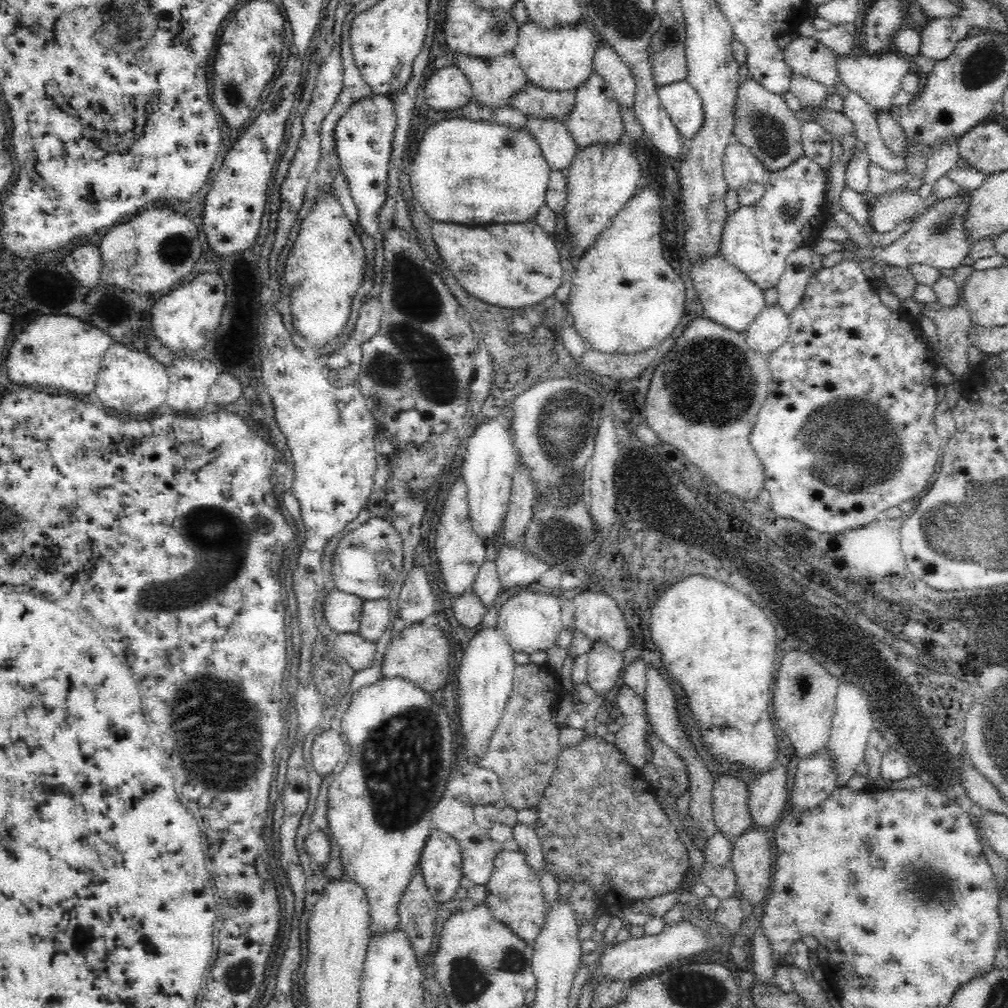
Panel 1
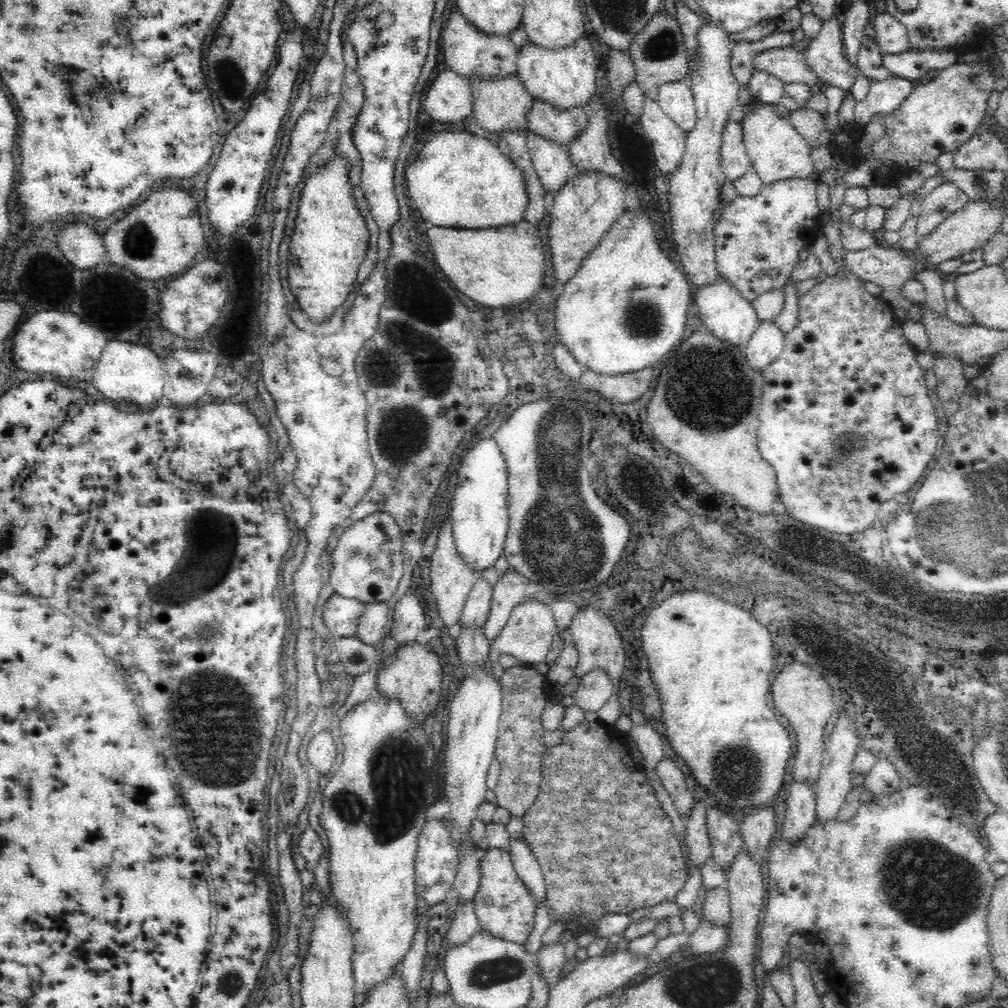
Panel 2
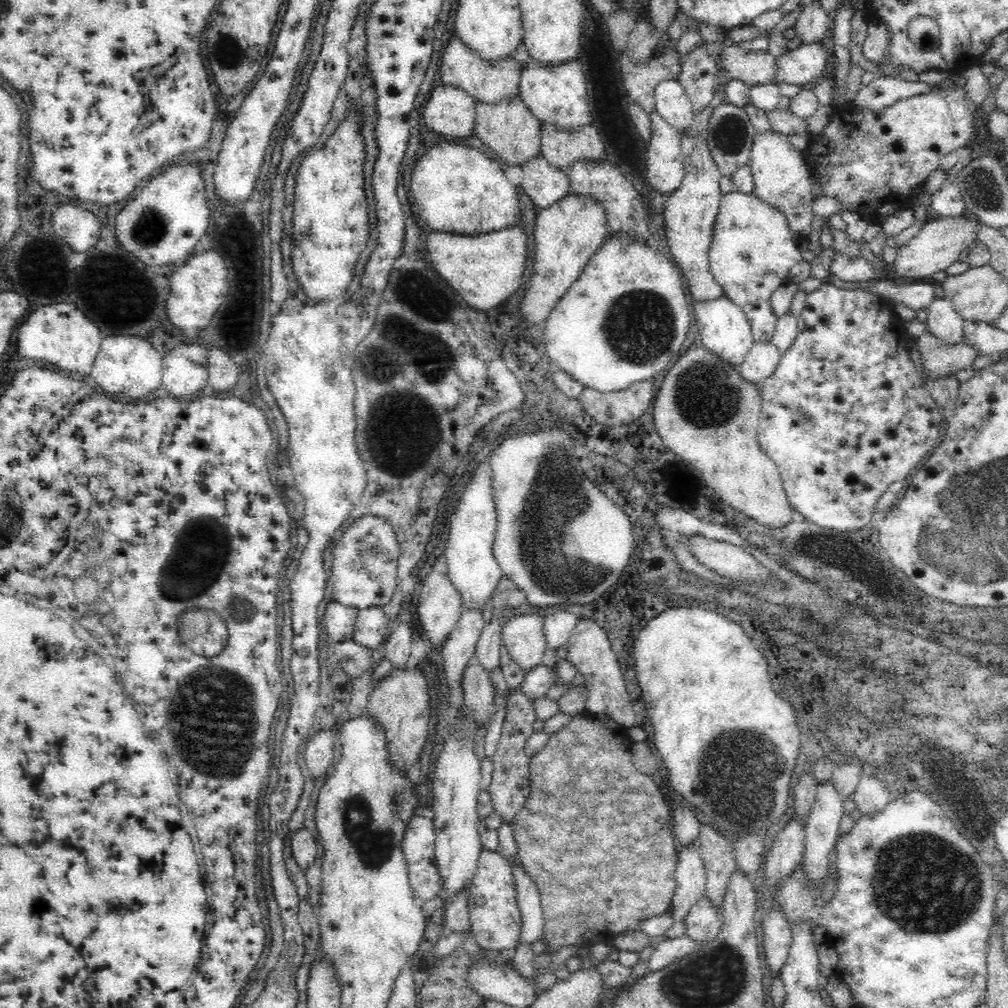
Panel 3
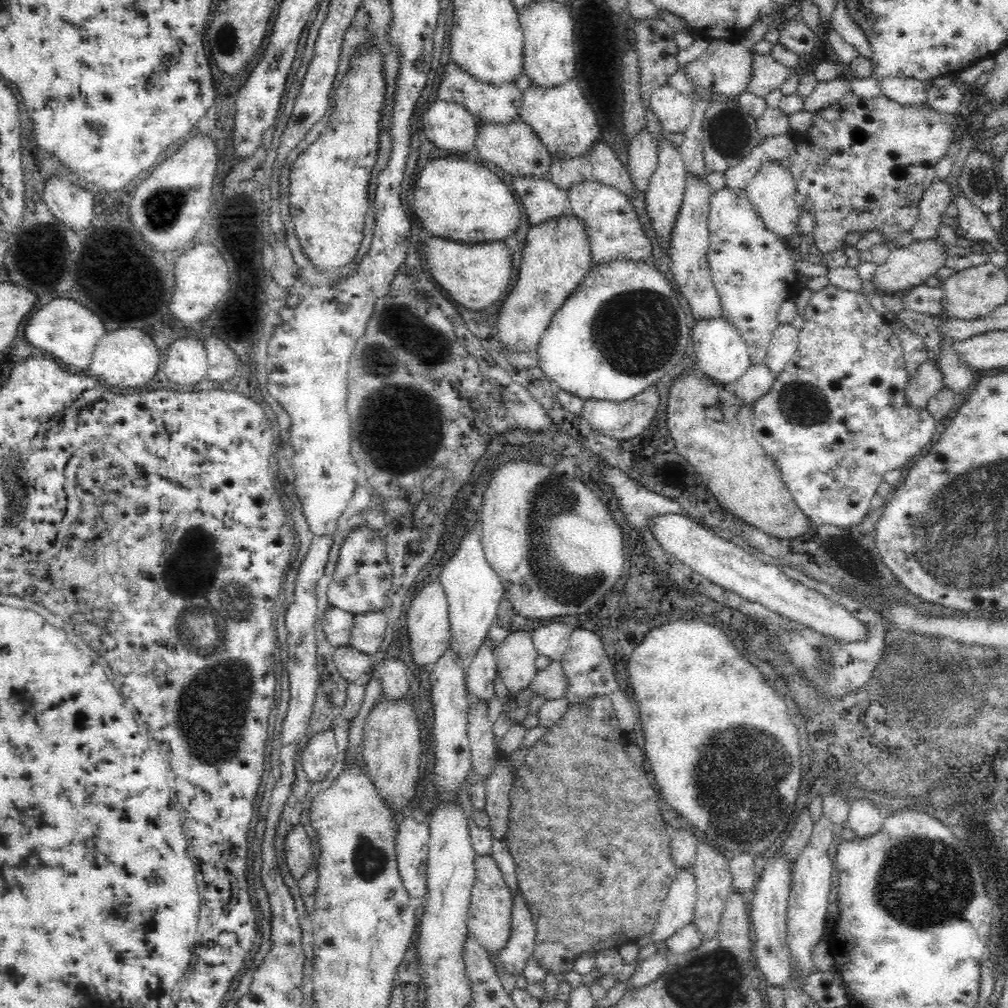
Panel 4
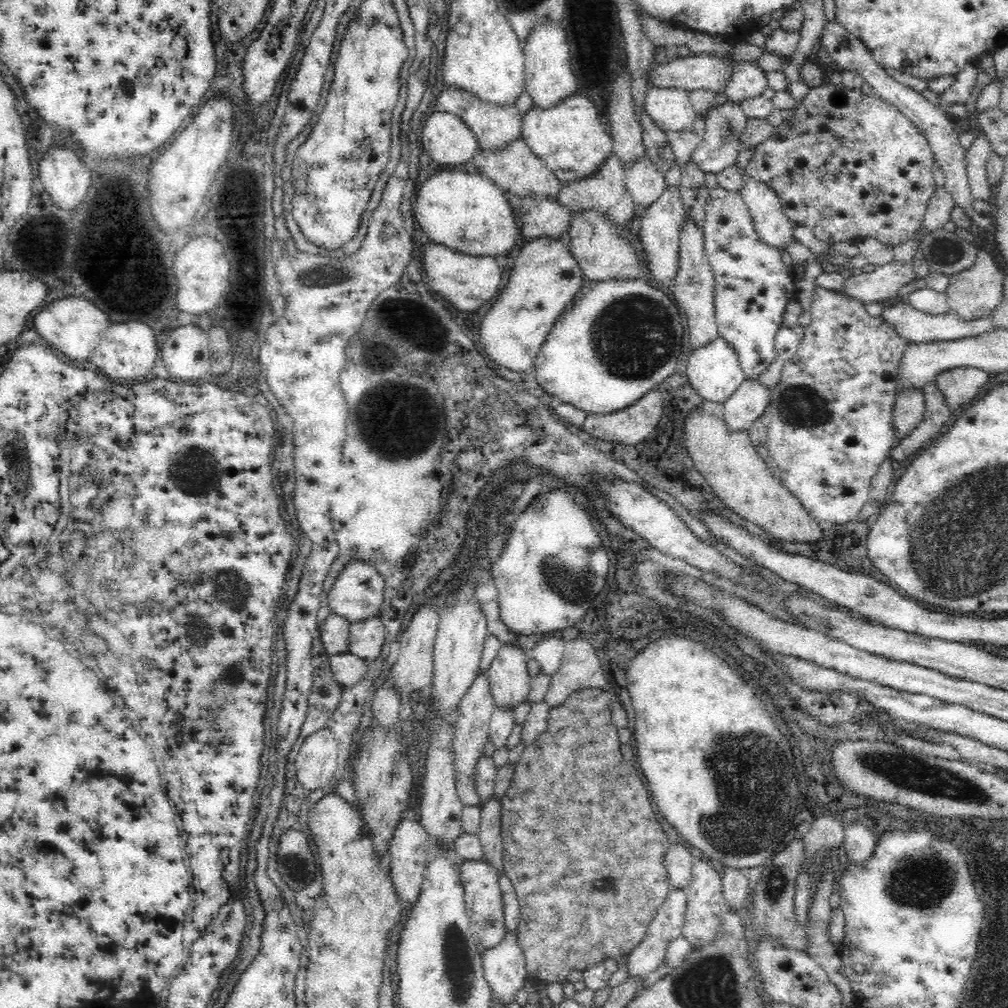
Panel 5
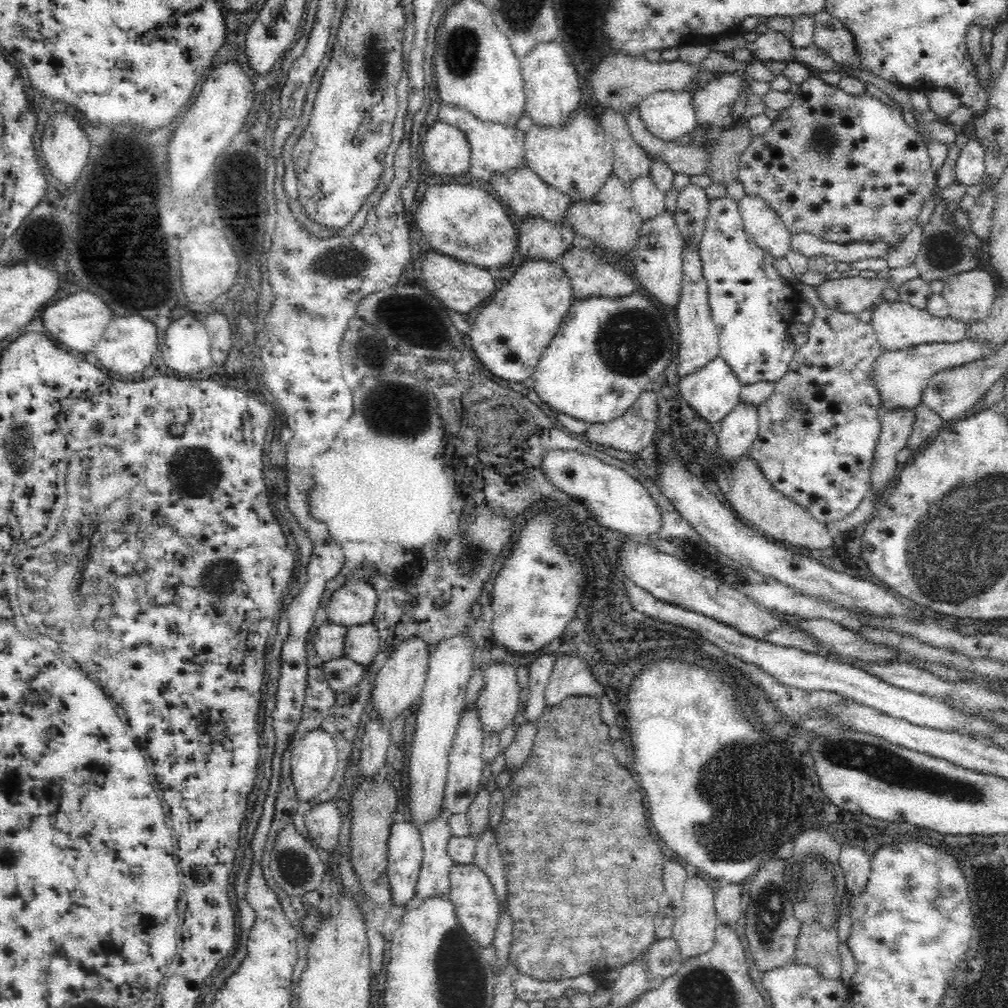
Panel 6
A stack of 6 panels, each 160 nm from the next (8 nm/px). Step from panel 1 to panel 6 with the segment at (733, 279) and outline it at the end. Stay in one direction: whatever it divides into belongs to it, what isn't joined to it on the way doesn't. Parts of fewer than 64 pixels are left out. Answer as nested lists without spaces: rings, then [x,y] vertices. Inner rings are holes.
[[[718,356],[712,358],[711,362],[708,362],[707,366],[702,366],[696,373],[685,377],[680,382],[680,394],[684,397],[684,400],[704,420],[708,422],[722,422],[723,419],[736,407],[736,404],[740,402],[742,383],[733,373],[733,370],[729,368],[727,362]]]

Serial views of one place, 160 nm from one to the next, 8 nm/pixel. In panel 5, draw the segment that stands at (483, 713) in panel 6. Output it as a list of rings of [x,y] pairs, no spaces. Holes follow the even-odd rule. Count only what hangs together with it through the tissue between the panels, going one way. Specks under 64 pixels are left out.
[[[502,645],[487,670],[491,696],[496,706],[515,708],[526,700],[532,676],[528,672],[529,651],[518,645]]]

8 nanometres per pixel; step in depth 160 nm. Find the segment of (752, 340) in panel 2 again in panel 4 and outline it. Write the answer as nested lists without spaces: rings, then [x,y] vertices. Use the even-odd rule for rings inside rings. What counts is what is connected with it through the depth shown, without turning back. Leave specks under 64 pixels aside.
[[[758,362],[758,364],[750,364],[746,368],[746,373],[727,388],[728,391],[736,393],[738,399],[753,406],[765,393],[769,392],[775,378],[776,375],[766,366],[765,362]]]

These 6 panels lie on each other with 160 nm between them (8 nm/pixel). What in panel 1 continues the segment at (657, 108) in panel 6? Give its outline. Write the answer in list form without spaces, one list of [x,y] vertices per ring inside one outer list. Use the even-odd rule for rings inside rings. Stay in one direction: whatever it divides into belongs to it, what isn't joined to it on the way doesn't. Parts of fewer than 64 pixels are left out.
[[[687,79],[658,88],[659,99],[684,138],[694,138],[703,126],[703,102]]]

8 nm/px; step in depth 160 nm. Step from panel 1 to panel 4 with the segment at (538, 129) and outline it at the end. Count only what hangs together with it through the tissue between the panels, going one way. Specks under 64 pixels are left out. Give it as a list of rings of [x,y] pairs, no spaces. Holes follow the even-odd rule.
[[[516,176],[513,178],[513,188],[525,206],[530,226],[569,211],[567,191],[554,185],[549,177]]]

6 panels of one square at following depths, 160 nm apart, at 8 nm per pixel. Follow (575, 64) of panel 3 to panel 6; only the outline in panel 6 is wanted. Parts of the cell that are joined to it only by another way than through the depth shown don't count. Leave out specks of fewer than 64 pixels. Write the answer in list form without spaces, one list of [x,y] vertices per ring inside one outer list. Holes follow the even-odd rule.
[[[579,106],[568,122],[558,128],[536,125],[534,122],[525,132],[524,158],[529,168],[546,185],[572,201],[588,201],[599,192],[600,186],[604,186],[613,172],[613,146],[608,141],[604,127]]]

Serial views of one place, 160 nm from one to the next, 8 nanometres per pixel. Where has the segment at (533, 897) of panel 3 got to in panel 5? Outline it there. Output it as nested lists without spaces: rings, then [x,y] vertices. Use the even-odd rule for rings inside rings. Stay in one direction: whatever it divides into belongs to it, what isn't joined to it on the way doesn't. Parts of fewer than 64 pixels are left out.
[[[517,930],[508,931],[500,944],[481,950],[485,979],[496,1001],[500,1001],[504,1007],[515,1000],[517,991],[529,976],[525,969],[524,953],[517,941]]]

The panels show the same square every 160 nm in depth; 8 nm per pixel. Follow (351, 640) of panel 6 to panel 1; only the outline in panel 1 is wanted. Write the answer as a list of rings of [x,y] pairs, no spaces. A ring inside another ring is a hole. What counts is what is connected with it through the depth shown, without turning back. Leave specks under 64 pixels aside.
[[[388,598],[378,600],[363,600],[362,616],[360,617],[360,636],[366,640],[375,642],[384,630],[392,624],[393,614]]]

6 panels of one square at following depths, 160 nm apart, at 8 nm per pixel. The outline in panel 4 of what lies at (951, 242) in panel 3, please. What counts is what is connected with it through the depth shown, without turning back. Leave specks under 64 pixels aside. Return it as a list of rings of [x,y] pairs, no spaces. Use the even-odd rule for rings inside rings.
[[[938,235],[928,240],[912,239],[908,246],[892,246],[890,256],[884,264],[877,265],[873,276],[875,289],[880,294],[889,294],[895,290],[906,290],[925,283],[945,265],[945,247]]]

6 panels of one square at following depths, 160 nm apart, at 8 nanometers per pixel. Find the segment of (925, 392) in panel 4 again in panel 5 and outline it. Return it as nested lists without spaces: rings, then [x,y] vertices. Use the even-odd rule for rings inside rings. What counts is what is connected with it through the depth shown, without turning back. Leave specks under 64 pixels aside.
[[[906,386],[906,388],[899,389],[894,404],[894,418],[892,418],[896,434],[894,447],[916,428],[917,424],[924,418],[924,412],[926,412],[924,388],[916,390],[914,387]]]

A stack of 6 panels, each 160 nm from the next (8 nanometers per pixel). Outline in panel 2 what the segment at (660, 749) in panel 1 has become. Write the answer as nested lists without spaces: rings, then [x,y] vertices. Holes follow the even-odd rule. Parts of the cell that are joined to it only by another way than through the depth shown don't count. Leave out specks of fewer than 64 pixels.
[[[668,755],[663,756],[662,760],[656,764],[654,772],[658,775],[662,787],[668,791],[678,812],[681,816],[687,818],[690,812],[690,806],[694,804],[694,797],[686,784],[685,772]]]

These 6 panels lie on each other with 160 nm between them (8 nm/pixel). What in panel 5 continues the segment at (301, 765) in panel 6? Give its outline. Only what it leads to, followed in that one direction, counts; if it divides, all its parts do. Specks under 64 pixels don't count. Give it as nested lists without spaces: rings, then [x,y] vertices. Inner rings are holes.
[[[327,726],[308,735],[300,747],[295,767],[297,780],[309,793],[326,786],[338,768],[337,740]]]

